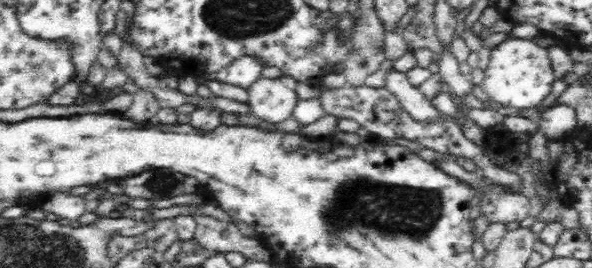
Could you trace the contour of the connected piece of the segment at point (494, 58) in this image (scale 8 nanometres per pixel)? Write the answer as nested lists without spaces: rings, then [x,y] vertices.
[[[521,38],[507,39],[496,45],[491,49],[490,61],[484,71],[484,92],[491,100],[524,112],[540,106],[551,95],[553,83],[557,80],[547,49],[533,39]]]

